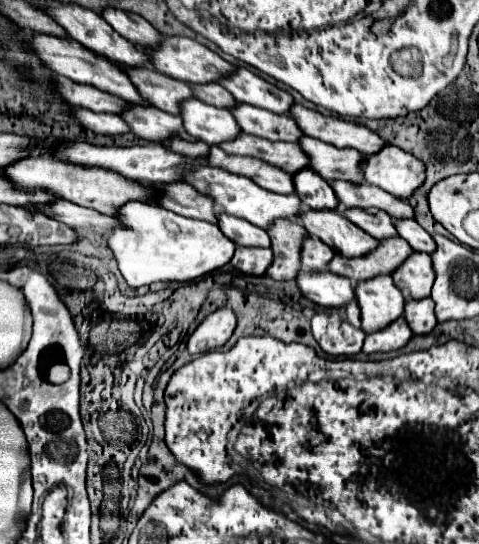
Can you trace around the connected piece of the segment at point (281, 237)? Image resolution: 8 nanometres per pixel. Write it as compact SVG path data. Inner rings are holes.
M290 221L290 225L274 225L274 229L268 229L268 233L274 253L274 265L268 269L268 277L274 281L296 281L302 269L300 251L308 231L300 223Z

